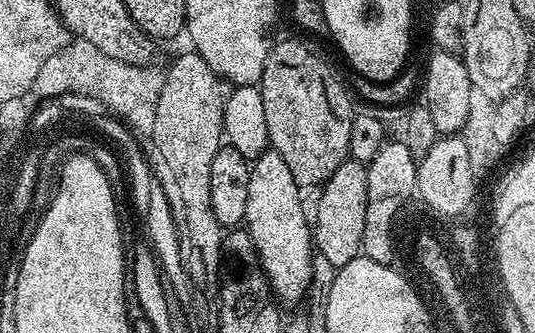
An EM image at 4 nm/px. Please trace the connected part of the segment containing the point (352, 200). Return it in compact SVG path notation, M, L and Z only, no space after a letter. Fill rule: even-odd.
M355 158L348 159L338 171L334 172L326 183L322 185L323 193L319 196L319 228L317 224L317 244L328 262L332 264L332 269L344 268L350 260L360 255L365 233L367 231L367 171L366 163L358 164Z

